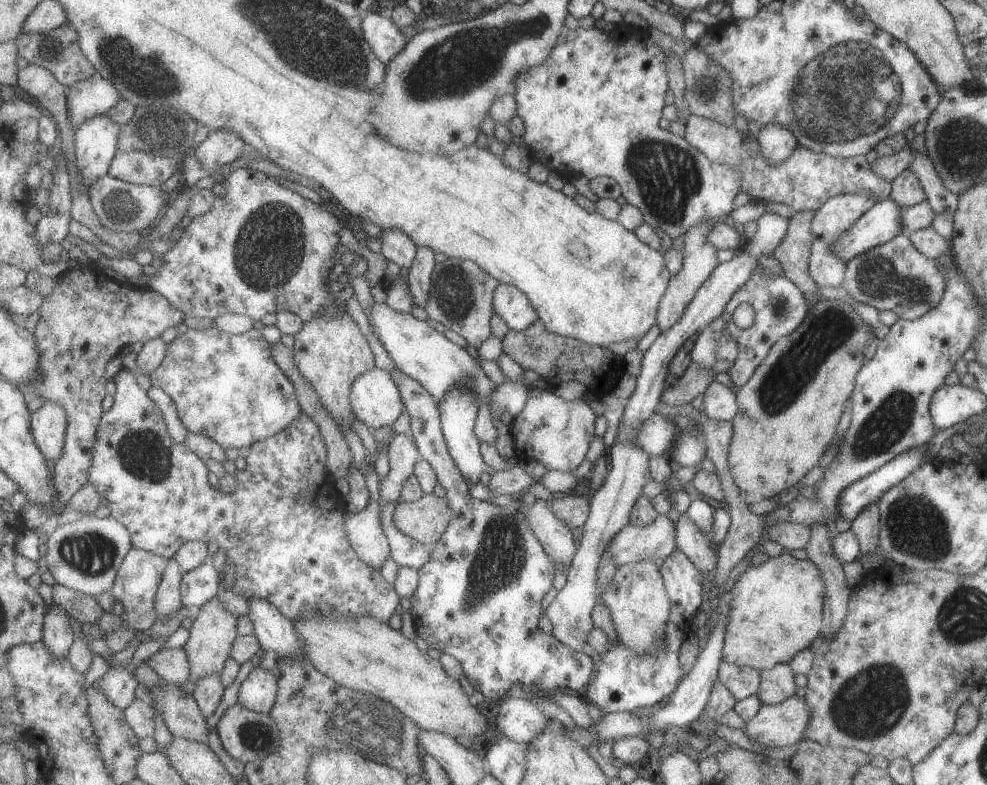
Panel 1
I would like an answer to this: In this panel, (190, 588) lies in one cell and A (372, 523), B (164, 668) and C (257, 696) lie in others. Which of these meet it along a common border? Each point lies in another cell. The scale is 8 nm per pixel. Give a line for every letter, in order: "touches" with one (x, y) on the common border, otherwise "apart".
A: apart
B: apart
C: apart

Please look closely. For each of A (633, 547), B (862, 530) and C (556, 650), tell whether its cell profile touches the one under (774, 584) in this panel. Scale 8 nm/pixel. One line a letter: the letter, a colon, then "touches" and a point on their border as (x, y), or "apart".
A: apart
B: apart
C: apart

